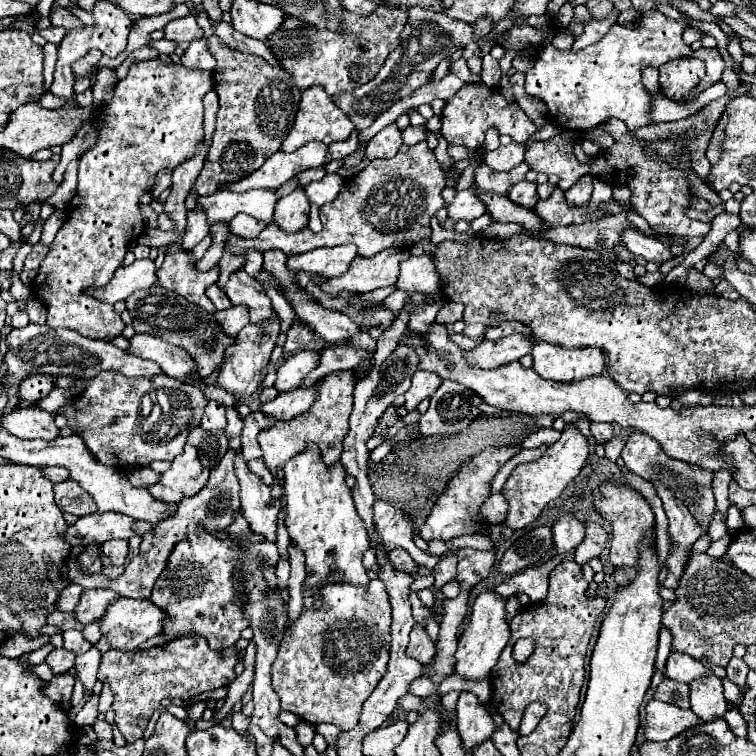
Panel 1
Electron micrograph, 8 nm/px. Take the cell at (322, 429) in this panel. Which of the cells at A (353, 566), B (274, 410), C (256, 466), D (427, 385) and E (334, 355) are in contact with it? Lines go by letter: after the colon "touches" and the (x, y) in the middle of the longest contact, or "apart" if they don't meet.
A: touches (320, 454)
B: touches (304, 411)
C: touches (268, 468)
D: apart
E: touches (333, 371)

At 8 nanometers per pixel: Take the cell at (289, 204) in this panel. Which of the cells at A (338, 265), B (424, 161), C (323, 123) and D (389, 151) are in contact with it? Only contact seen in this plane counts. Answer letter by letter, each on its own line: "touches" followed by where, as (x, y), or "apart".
A: apart
B: touches (286, 231)
C: apart
D: apart

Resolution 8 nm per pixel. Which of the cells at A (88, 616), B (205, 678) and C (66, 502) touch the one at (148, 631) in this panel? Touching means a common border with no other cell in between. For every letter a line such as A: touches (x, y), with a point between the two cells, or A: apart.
A: touches (105, 607)
B: touches (123, 650)
C: apart

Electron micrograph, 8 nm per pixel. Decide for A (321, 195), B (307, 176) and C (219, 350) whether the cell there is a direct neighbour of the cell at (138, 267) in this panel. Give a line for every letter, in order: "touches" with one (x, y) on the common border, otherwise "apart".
A: apart
B: apart
C: touches (136, 290)

